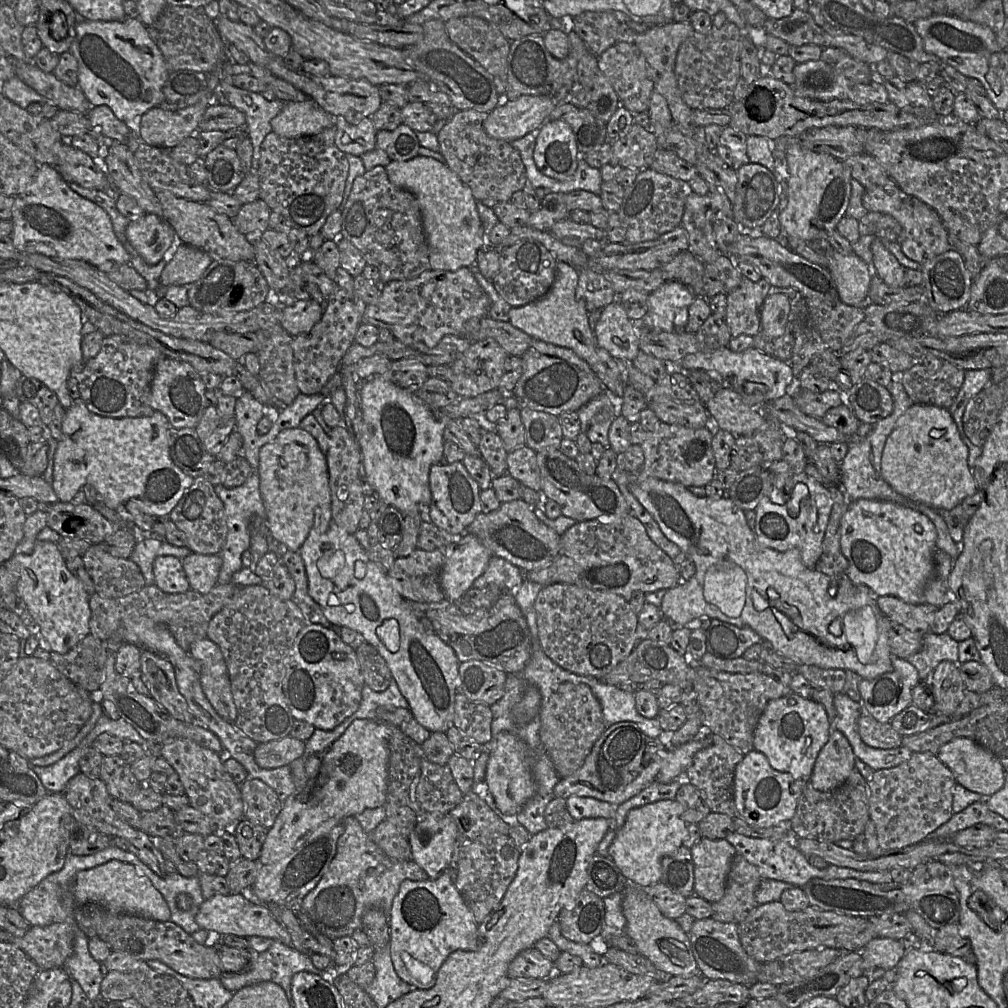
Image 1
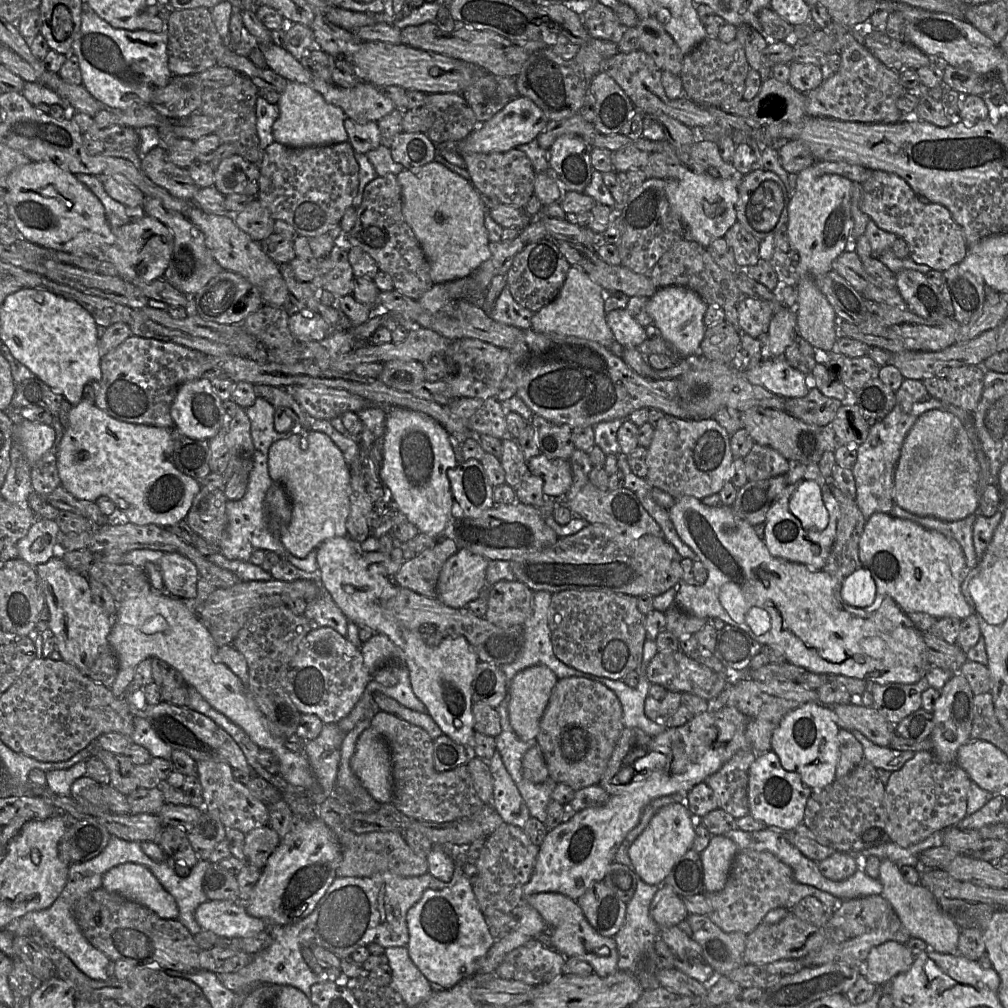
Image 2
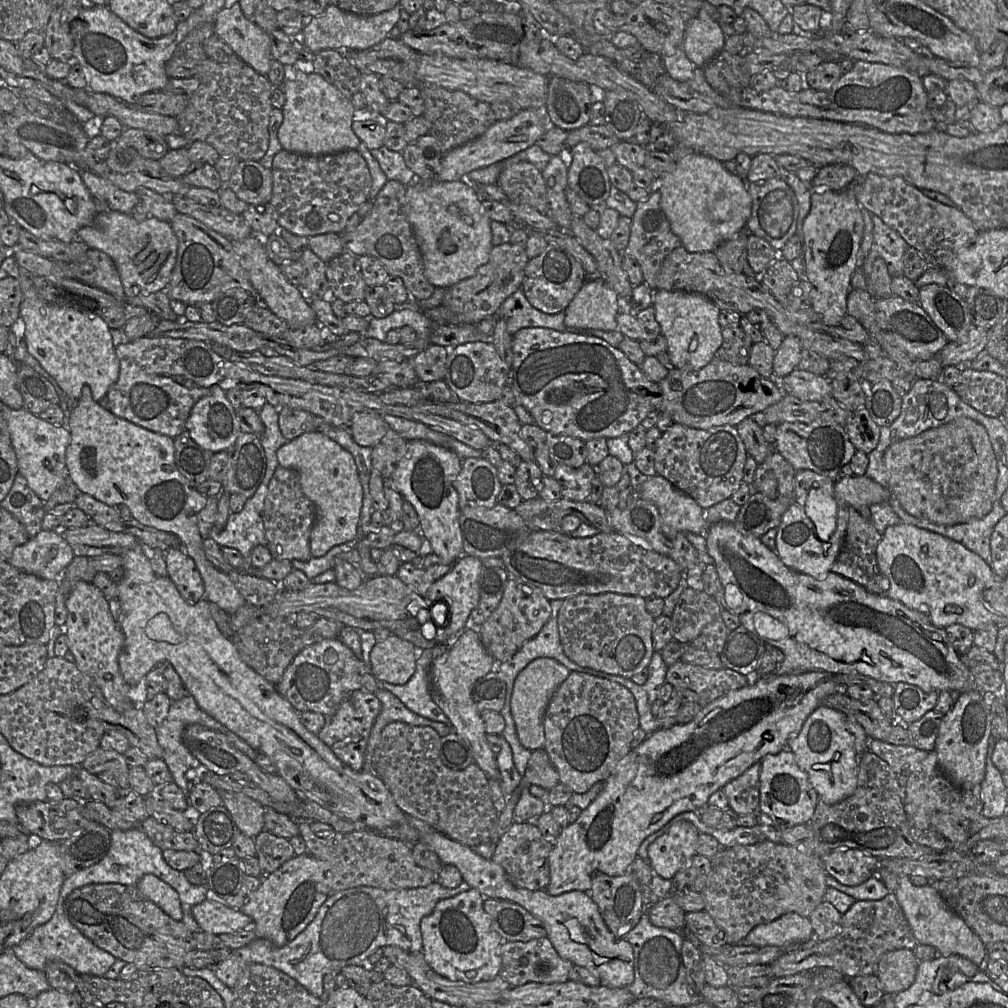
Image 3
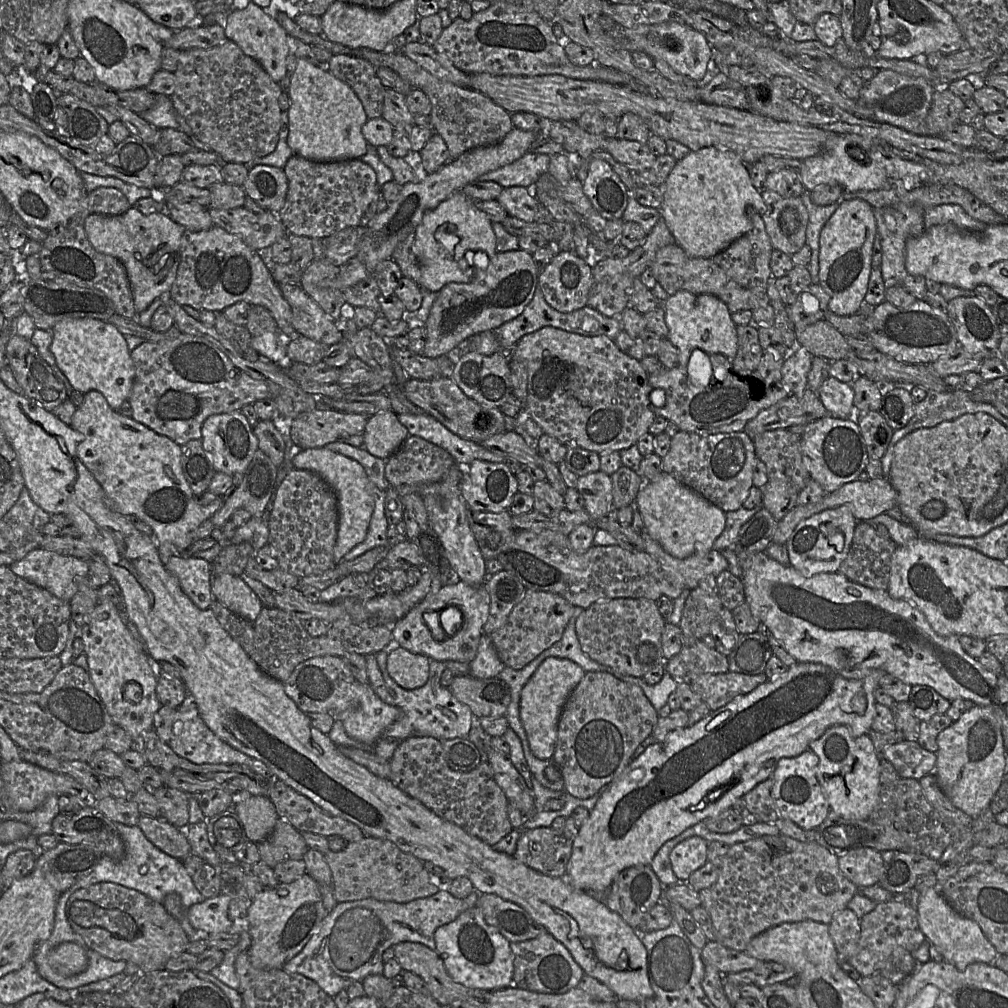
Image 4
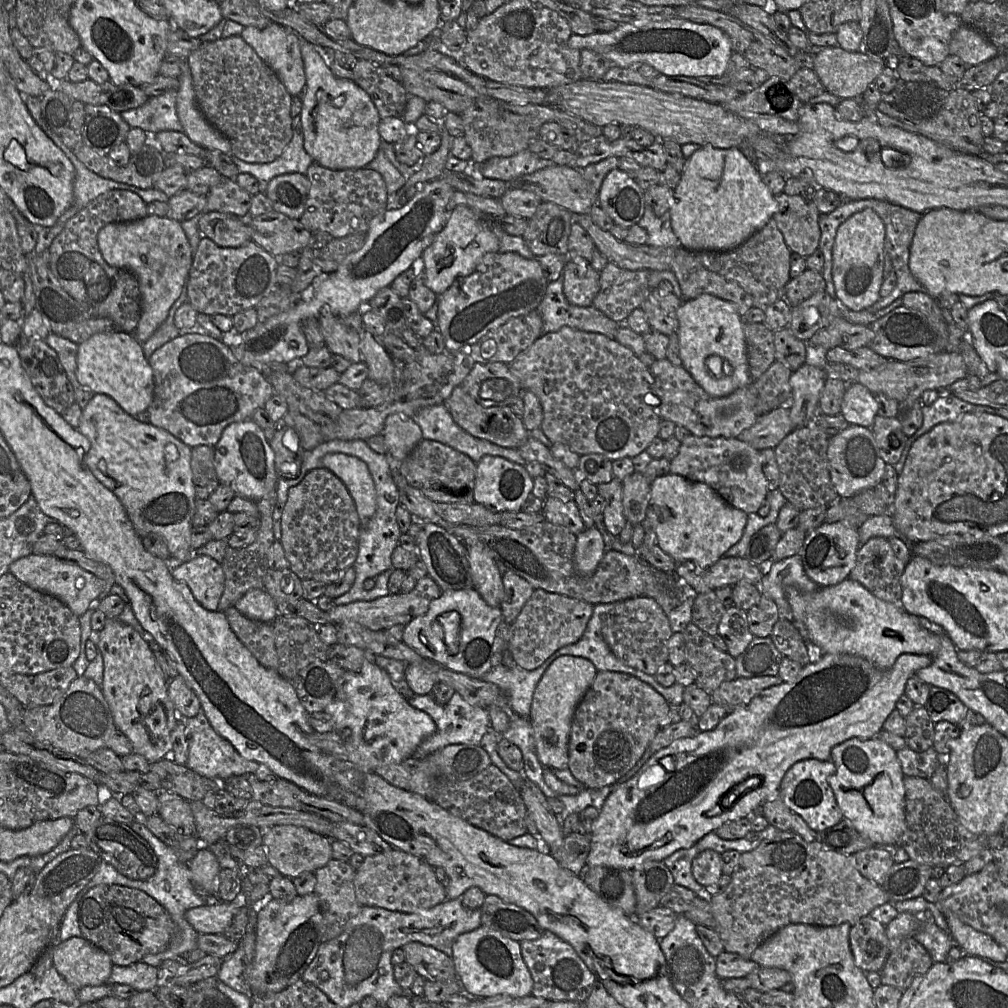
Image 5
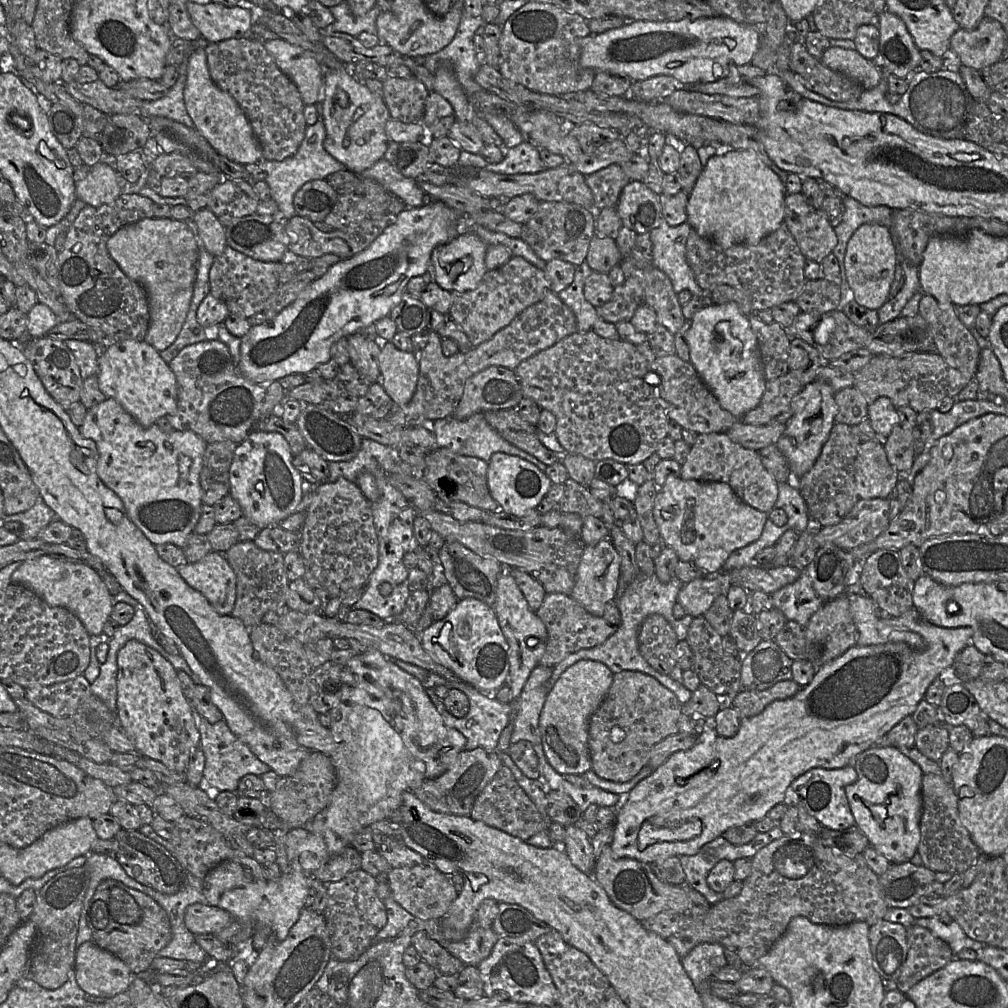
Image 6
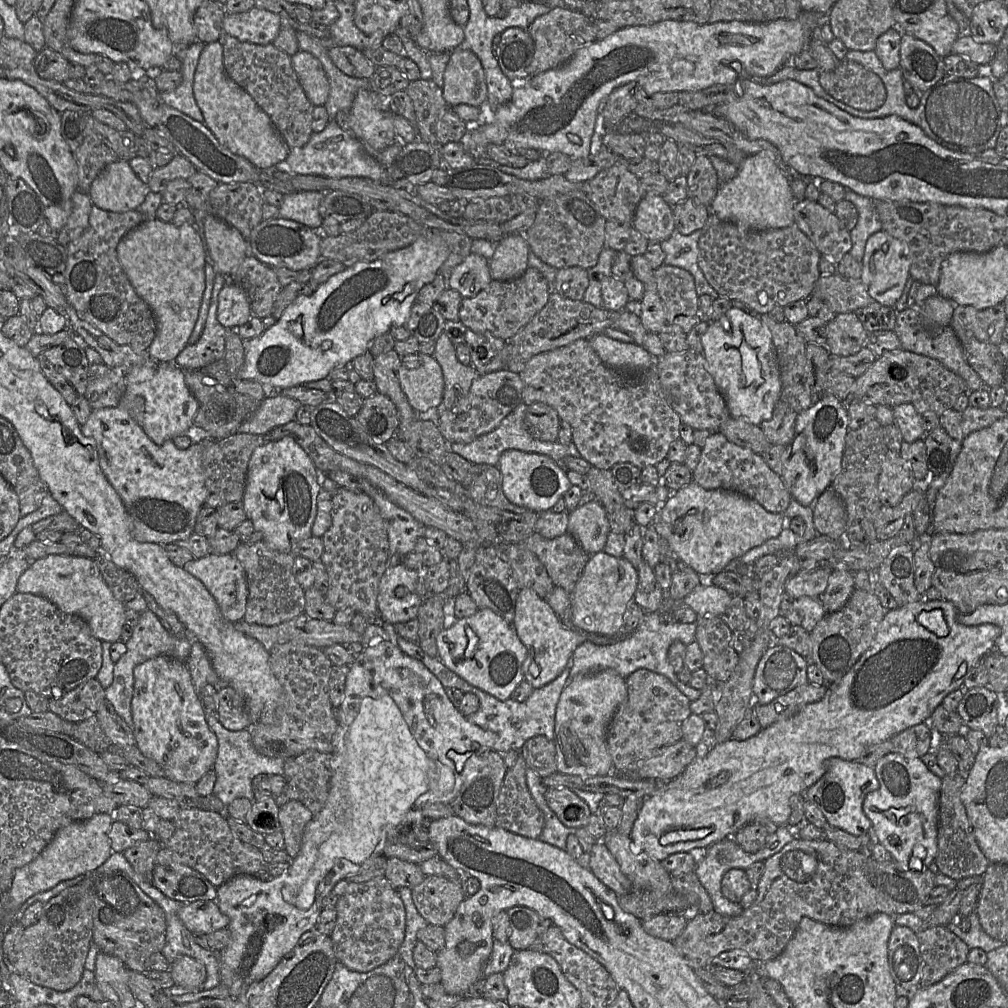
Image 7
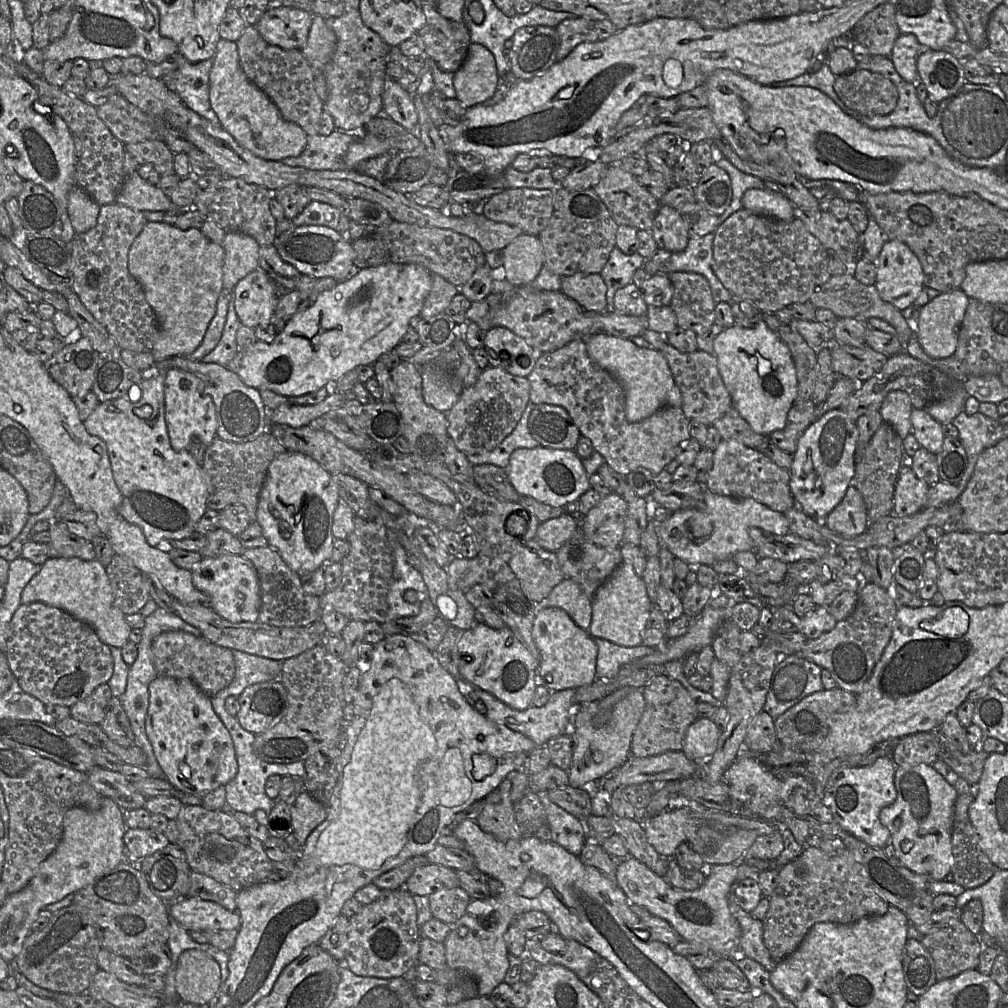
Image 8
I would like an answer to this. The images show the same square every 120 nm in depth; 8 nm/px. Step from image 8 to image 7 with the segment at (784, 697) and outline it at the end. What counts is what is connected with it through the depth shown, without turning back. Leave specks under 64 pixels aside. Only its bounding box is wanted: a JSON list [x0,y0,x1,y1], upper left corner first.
[753,644,809,705]

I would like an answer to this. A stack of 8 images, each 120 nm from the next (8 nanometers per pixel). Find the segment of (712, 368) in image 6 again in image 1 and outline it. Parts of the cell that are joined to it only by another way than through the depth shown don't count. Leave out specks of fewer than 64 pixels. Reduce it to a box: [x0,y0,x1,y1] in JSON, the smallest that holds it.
[646,281,695,332]

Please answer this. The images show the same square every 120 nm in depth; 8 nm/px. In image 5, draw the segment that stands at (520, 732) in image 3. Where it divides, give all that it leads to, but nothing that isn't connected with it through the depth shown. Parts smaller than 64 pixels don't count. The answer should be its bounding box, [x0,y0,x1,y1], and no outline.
[528,656,597,769]

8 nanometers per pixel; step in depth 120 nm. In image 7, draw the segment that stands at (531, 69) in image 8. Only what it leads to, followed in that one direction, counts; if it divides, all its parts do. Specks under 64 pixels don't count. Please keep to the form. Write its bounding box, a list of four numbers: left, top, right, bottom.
[493,27,535,82]

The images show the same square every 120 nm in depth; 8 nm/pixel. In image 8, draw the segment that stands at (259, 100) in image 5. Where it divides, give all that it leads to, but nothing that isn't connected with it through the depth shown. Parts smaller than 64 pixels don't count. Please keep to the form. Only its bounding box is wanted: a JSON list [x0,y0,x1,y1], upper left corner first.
[236,26,325,136]

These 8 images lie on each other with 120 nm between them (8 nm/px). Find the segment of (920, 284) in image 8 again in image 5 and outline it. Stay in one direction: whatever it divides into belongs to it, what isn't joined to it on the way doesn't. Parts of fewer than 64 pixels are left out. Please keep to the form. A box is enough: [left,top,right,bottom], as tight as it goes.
[832,209,885,311]

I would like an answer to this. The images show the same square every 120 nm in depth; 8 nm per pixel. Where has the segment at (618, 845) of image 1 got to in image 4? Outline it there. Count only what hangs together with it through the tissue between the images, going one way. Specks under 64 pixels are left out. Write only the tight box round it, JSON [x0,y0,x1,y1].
[669,836,707,881]

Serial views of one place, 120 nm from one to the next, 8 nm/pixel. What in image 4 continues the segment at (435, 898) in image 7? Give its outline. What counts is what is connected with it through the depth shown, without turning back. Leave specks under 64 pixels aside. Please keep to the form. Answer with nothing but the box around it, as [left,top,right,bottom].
[324,836,446,903]

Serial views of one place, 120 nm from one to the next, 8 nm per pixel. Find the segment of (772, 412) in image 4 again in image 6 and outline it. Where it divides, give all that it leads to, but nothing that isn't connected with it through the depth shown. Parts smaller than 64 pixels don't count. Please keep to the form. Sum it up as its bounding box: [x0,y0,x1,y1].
[726,419,785,452]

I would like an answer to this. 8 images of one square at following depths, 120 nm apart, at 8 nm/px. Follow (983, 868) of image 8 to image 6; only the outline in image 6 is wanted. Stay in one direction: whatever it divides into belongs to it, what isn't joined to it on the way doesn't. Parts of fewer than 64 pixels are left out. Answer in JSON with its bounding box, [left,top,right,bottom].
[917,773,981,874]

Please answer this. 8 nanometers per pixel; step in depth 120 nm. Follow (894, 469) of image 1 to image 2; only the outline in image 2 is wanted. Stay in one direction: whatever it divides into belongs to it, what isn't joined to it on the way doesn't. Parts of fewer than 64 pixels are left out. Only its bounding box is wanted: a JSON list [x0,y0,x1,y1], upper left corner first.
[894,409,980,521]

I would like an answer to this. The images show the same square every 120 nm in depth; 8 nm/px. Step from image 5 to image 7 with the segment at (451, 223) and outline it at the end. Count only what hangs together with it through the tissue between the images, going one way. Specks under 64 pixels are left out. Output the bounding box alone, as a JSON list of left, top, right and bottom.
[448,253,492,298]

